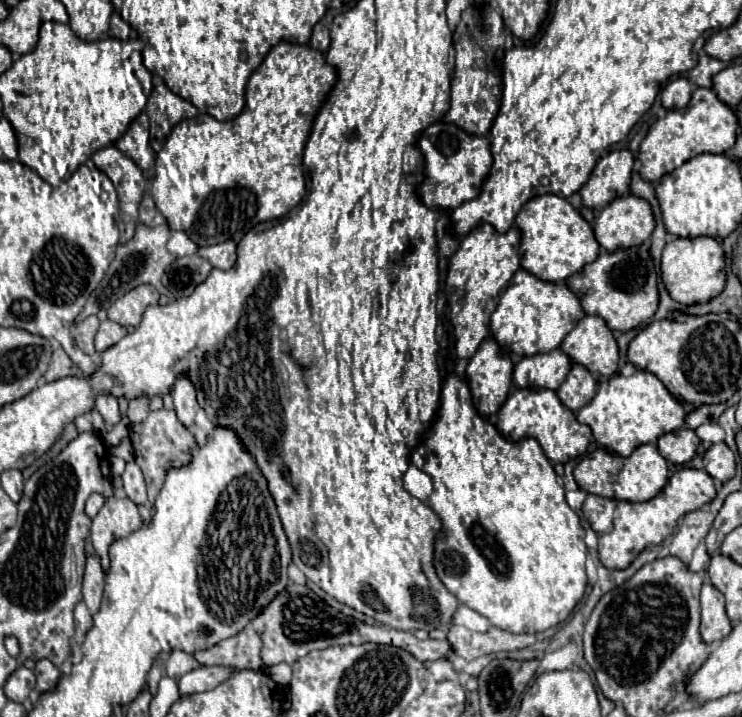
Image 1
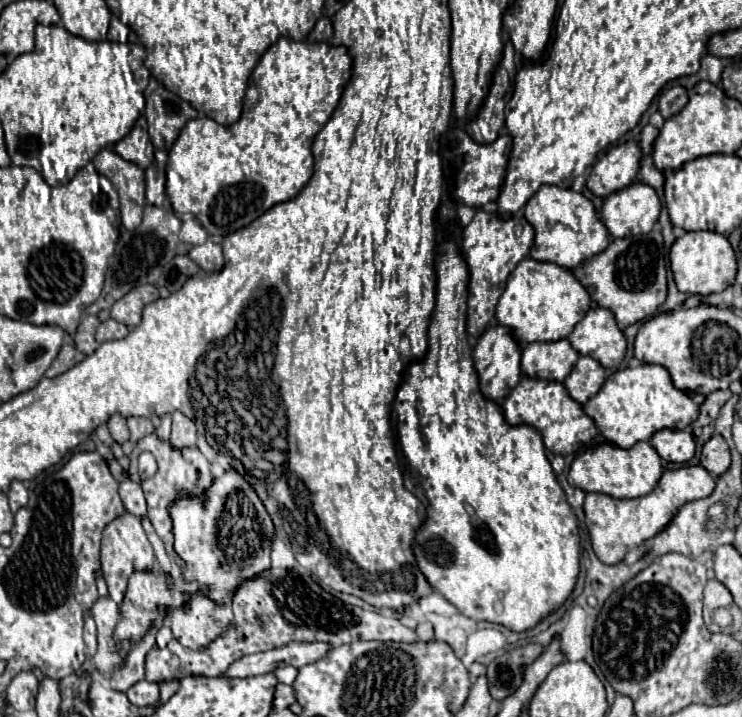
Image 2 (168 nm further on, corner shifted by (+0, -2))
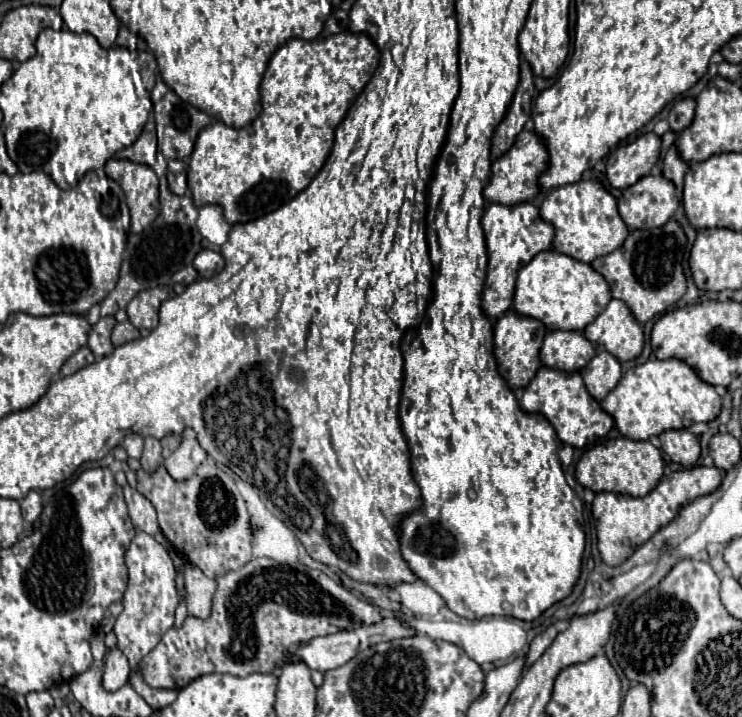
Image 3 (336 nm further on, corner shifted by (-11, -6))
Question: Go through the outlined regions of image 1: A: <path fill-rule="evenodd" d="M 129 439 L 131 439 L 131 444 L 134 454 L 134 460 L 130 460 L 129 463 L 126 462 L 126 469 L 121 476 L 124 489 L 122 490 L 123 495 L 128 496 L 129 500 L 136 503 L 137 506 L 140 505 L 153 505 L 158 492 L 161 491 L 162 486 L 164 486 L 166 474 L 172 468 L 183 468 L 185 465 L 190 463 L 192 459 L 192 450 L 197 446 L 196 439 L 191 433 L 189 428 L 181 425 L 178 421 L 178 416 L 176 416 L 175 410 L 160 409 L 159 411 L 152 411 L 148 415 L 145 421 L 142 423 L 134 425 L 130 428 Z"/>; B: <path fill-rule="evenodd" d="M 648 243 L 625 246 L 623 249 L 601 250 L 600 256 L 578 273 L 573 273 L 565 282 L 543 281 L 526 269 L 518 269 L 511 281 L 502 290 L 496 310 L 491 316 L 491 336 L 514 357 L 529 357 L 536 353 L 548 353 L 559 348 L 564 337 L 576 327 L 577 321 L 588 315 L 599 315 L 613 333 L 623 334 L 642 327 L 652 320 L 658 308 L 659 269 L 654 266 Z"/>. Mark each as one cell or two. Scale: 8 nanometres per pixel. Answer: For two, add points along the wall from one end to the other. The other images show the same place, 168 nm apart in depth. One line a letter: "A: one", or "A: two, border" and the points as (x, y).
A: two, border (134, 459), (143, 475), (146, 497), (149, 503)
B: two, border (565, 282), (579, 299), (581, 307), (587, 313)

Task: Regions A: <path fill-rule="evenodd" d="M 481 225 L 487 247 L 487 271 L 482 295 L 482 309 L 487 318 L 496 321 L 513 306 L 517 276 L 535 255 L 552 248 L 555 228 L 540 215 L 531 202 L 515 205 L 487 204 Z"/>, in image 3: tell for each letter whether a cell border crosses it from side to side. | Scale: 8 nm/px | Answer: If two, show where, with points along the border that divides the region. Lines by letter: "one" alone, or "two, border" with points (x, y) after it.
A: one

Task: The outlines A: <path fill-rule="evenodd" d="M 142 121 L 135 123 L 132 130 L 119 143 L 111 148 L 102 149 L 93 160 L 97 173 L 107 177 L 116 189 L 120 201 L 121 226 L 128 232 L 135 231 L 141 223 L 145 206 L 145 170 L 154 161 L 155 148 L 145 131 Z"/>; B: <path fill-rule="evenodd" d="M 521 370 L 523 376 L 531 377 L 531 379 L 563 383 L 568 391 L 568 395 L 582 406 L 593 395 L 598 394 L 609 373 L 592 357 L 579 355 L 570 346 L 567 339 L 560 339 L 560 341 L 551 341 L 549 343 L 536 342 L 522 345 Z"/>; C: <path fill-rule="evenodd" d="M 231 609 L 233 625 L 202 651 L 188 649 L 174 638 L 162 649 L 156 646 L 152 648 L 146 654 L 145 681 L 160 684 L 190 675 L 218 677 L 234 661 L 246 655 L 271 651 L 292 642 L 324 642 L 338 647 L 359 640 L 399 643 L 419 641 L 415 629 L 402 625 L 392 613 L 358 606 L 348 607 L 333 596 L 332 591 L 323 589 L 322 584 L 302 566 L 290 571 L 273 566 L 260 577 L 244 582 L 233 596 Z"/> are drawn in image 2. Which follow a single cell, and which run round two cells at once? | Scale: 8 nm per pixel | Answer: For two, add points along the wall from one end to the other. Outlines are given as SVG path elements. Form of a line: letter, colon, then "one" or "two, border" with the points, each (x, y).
A: two, border (112, 147), (123, 158), (134, 162), (144, 170)
B: two, border (581, 356), (576, 360), (571, 370), (563, 379), (563, 382)
C: one

